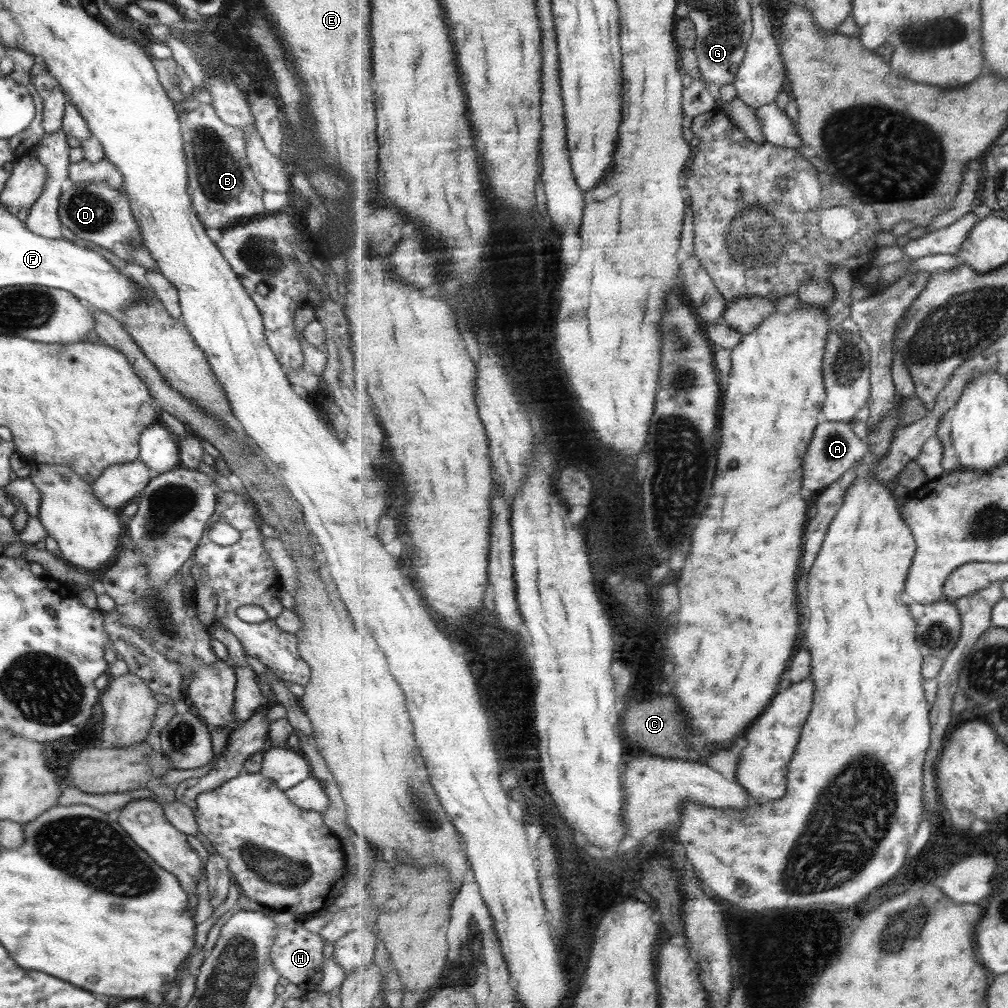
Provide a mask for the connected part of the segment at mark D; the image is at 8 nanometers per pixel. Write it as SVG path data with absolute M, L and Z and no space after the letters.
M107 183L69 184L69 187L60 192L58 201L58 219L65 230L70 230L81 240L108 250L127 265L137 265L145 271L157 268L149 251L143 246L139 228L130 211L128 197L117 189L108 187Z

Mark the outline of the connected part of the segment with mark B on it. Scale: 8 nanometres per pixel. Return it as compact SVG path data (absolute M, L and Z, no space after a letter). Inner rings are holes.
M209 104L178 113L186 158L188 195L203 228L229 229L249 218L266 214L261 202L264 188L255 180L246 157L246 138L238 128L227 126Z

